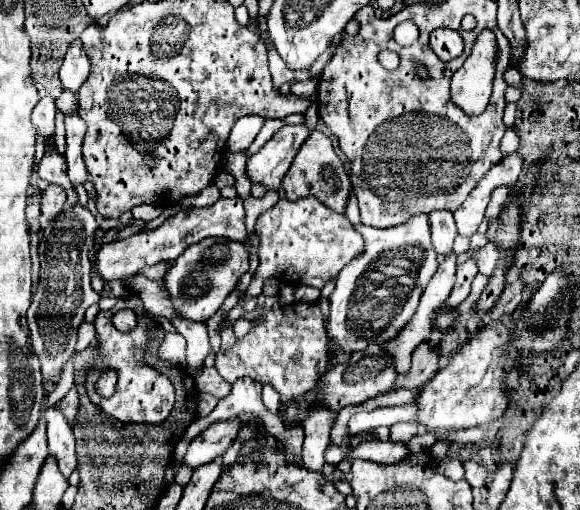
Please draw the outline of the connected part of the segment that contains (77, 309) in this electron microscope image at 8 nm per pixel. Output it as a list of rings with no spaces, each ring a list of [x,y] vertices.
[[[66,204],[64,212],[60,212],[60,216],[56,216],[54,220],[50,220],[46,228],[42,228],[42,240],[38,248],[40,282],[26,318],[32,350],[42,364],[44,384],[48,384],[48,380],[52,380],[54,384],[60,382],[60,374],[74,352],[76,332],[80,322],[84,320],[84,312],[92,304],[98,304],[98,300],[102,298],[90,286],[90,258],[88,258],[88,252],[96,244],[94,234],[98,228],[100,226],[96,218],[90,214],[86,206],[80,204],[74,206]]]

